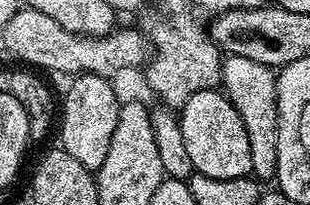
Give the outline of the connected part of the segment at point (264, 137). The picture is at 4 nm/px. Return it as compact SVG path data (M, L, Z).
M223 57L221 89L233 103L241 123L245 123L245 135L249 137L249 163L251 173L261 181L274 178L277 171L277 99L275 79L277 73L270 65L253 63L244 57Z

